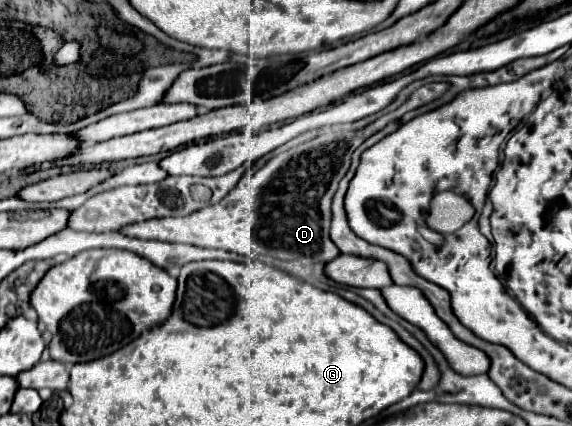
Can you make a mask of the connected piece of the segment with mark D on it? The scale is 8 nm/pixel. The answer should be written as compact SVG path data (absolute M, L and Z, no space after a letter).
M426 84L410 94L410 98L396 110L380 116L376 122L368 124L362 130L354 132L326 132L308 142L302 142L286 152L272 156L260 170L250 176L242 176L234 190L228 192L218 204L210 204L202 210L196 210L190 216L178 218L154 218L138 224L128 224L120 228L120 234L158 234L156 240L164 242L182 242L200 248L222 248L228 252L238 252L244 256L260 254L272 256L278 260L302 260L312 262L330 262L340 250L330 240L330 222L332 222L332 198L338 190L338 182L350 168L350 156L370 134L382 130L388 122L400 120L408 110L424 106L440 98L450 84Z

